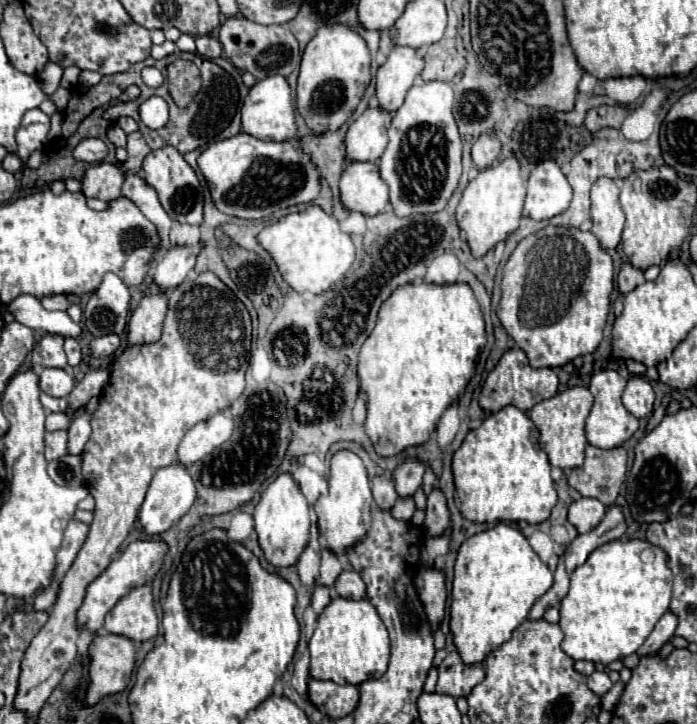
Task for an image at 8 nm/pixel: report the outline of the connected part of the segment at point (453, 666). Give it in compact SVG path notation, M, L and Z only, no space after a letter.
M457 650L449 652L437 670L439 670L437 692L449 694L453 698L461 698L461 696L467 698L471 690L485 680L483 666L481 664L477 666L463 664Z

